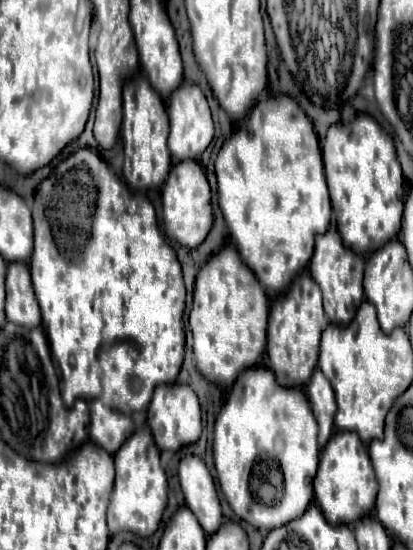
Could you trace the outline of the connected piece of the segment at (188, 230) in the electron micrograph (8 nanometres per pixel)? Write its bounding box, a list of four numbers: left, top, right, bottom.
[163,160,213,248]

